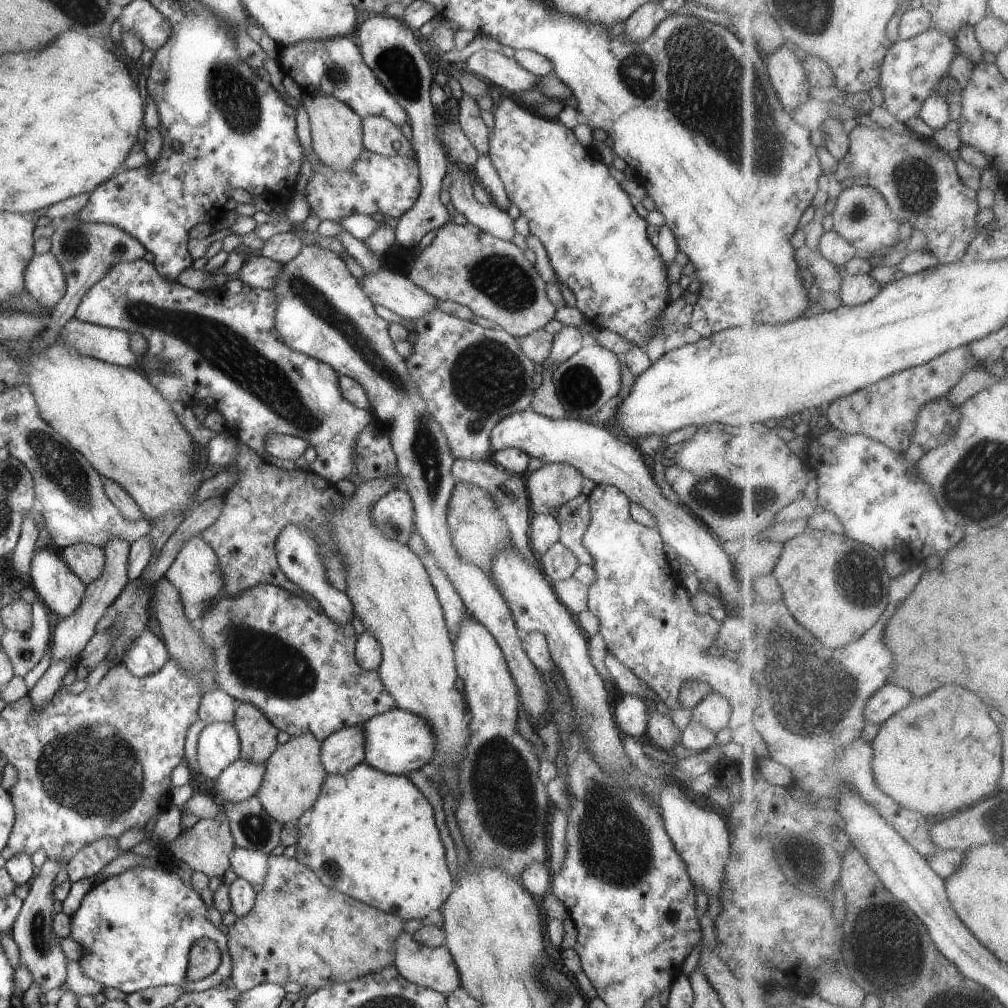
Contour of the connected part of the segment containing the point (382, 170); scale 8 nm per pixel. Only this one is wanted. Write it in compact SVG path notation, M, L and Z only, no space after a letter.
M365 150L360 158L354 163L351 171L335 171L333 168L320 163L318 172L312 175L304 196L309 204L310 213L316 213L321 220L333 220L339 222L342 217L352 213L363 215L383 214L400 218L406 214L416 202L421 191L419 166L412 157L383 157L382 155Z

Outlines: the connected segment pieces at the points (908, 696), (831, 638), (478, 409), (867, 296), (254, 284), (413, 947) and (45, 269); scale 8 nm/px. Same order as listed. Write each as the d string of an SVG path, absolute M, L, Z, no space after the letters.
M886 684L874 693L874 696L868 701L865 715L868 724L874 723L883 725L890 720L896 712L902 708L910 706L914 702L914 694L908 692L906 688L898 688L894 684Z
M808 528L804 534L785 542L782 558L774 574L783 586L785 601L792 614L796 614L796 618L831 649L844 648L846 644L860 640L880 622L890 606L893 578L888 572L884 556L876 547L857 541L846 533Z
M438 307L418 319L414 329L418 332L418 341L406 362L412 380L427 402L429 413L440 423L455 460L486 461L491 451L490 431L495 424L505 416L530 406L535 389L532 376L539 371L539 366L522 352L519 340L504 329L484 328L472 321L446 314Z
M846 274L843 289L840 293L846 305L858 306L868 304L883 290L882 284L872 274Z
M253 253L246 256L246 260L239 270L240 280L251 288L273 290L283 266L282 263Z
M402 931L396 939L393 965L408 981L418 986L442 993L446 998L461 986L458 969L450 951L444 946L427 947L421 945L410 933Z
M50 252L35 255L24 268L24 288L46 311L51 311L65 295L65 271Z

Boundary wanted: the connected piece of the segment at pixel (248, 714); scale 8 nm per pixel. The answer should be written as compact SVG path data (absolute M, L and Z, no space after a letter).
M242 702L235 711L235 717L232 723L240 739L240 757L250 759L255 763L259 763L260 761L266 762L279 745L278 741L276 741L279 730L266 718L266 715L252 703Z

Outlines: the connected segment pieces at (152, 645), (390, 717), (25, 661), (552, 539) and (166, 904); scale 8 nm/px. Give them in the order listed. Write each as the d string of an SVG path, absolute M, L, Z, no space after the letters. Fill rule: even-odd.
M148 626L128 646L122 664L134 675L147 677L160 670L170 659L163 640L150 632Z
M394 708L362 724L365 734L365 763L386 774L406 776L426 769L436 754L437 738L432 725L412 711Z
M37 593L30 608L32 608L33 623L26 634L18 634L5 628L2 635L1 647L10 657L13 677L26 676L38 664L44 650L50 644L48 643L48 635L51 632L48 624L49 610Z
M536 513L530 522L530 546L537 557L542 556L559 540L561 528L556 517Z
M161 856L157 867L134 866L121 874L107 878L93 885L84 895L80 907L71 918L72 937L83 948L83 955L79 960L86 976L93 978L103 987L122 990L127 995L148 987L162 985L180 985L185 992L205 991L219 984L231 976L232 959L229 953L227 936L224 929L219 929L207 917L208 907L202 901L200 893L190 886L186 886L175 873L175 867L169 865ZM208 939L217 944L220 952L220 963L206 978L189 982L187 968L189 952L192 943L197 940Z

